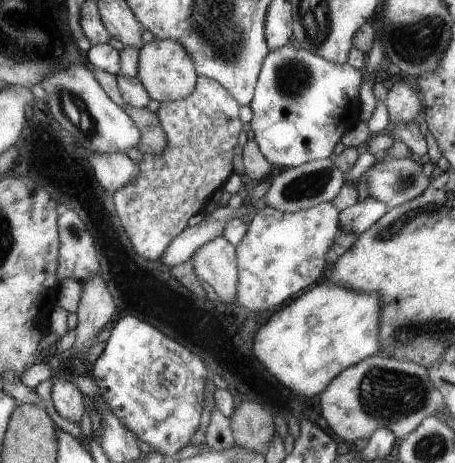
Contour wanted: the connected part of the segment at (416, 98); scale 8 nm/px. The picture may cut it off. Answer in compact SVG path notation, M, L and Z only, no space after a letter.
M399 81L388 89L383 99L388 115L385 131L391 132L399 123L411 122L421 110L421 96L415 84Z

